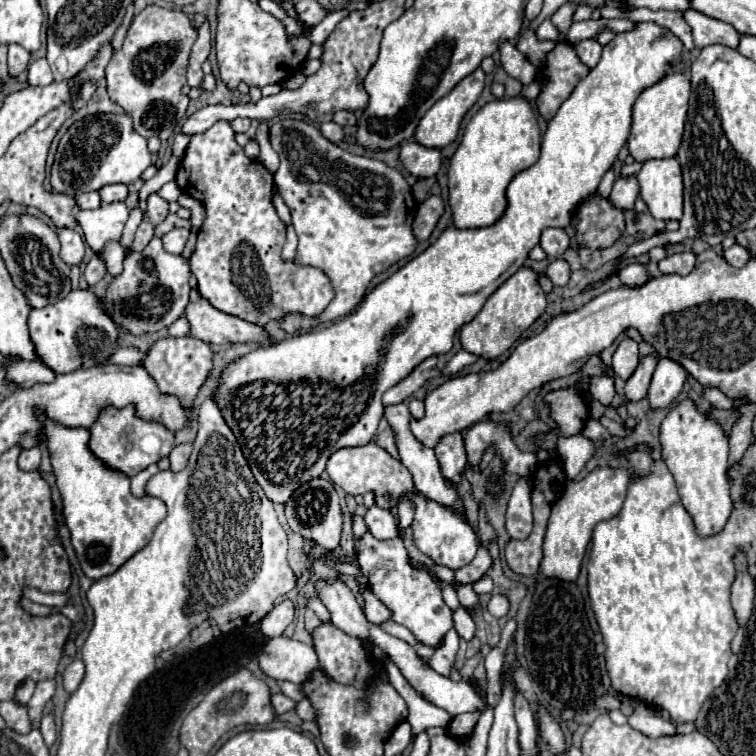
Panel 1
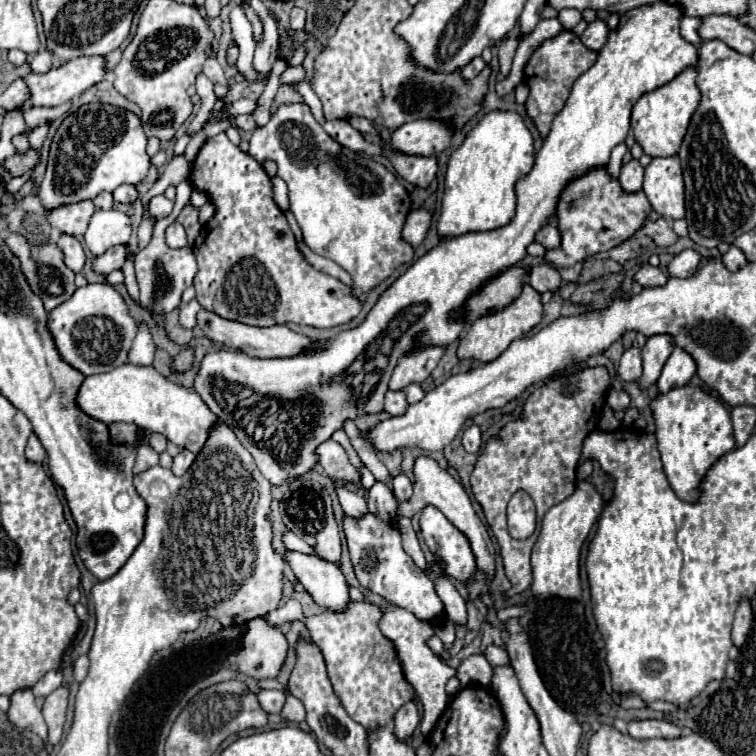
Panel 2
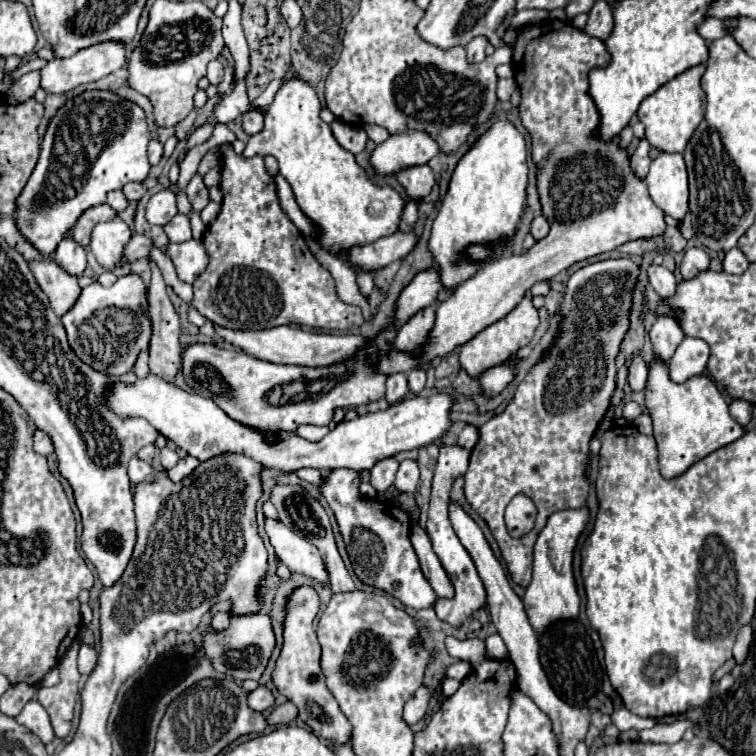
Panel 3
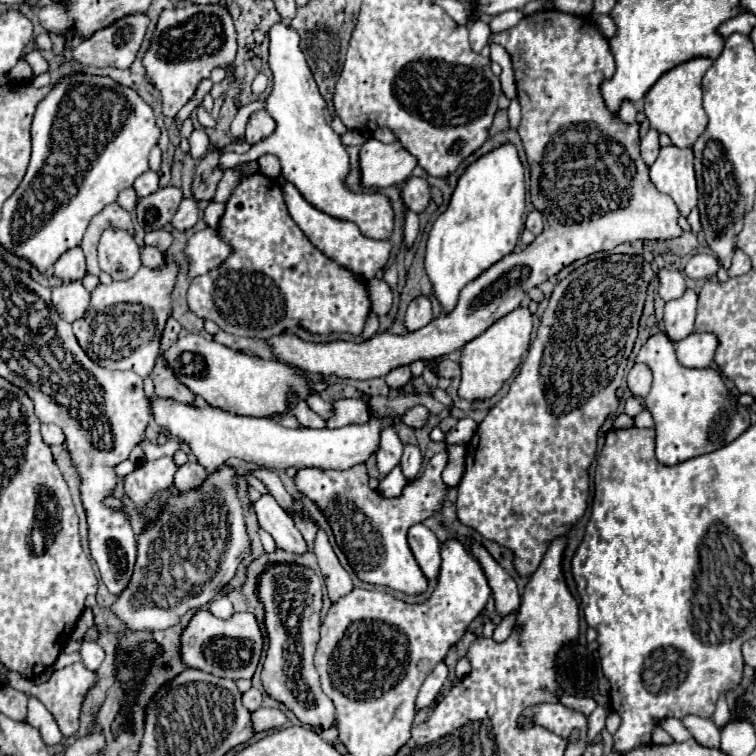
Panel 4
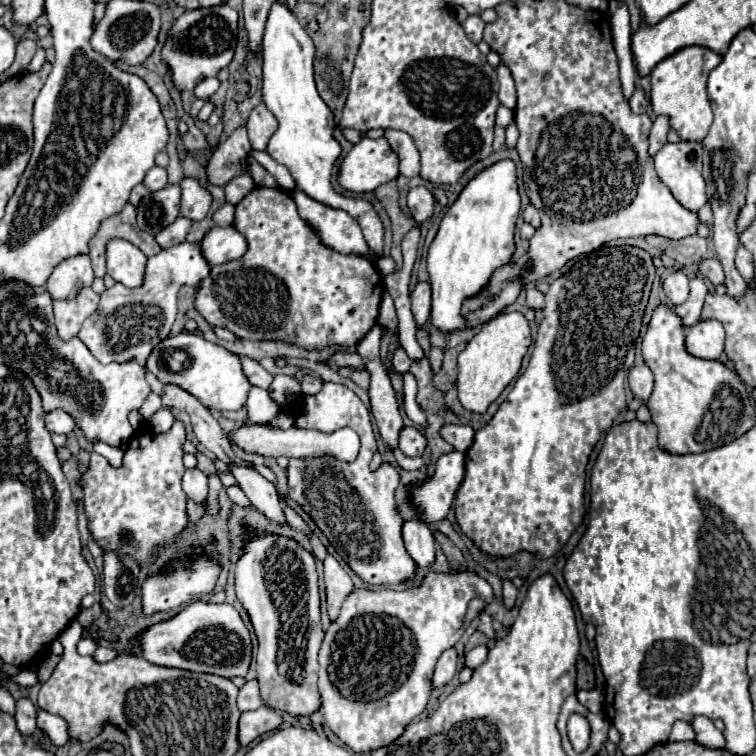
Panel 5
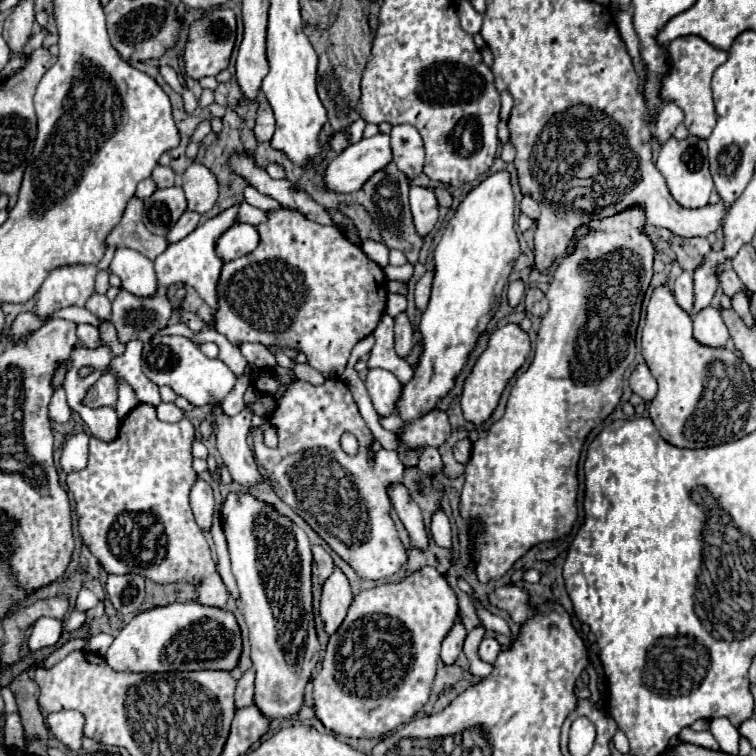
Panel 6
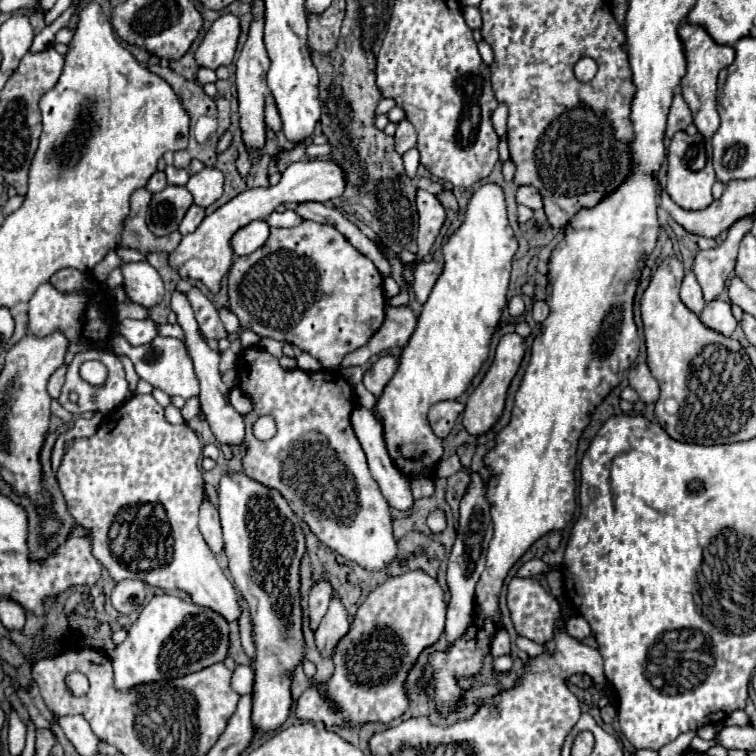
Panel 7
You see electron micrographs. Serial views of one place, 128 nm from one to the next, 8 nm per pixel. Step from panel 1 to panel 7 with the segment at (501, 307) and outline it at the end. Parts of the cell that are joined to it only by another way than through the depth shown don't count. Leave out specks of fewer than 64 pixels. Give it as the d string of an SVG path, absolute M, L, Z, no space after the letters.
M506 334L506 336L502 336L502 340L500 340L500 344L496 348L496 356L494 356L494 360L492 360L492 364L490 364L484 380L470 394L470 398L466 402L466 410L464 410L462 422L464 422L464 428L468 430L468 434L472 434L472 436L486 434L498 422L498 418L504 412L504 402L506 402L508 386L510 386L512 378L516 376L516 372L520 368L520 362L524 358L524 352L526 352L524 338L520 338L518 334Z

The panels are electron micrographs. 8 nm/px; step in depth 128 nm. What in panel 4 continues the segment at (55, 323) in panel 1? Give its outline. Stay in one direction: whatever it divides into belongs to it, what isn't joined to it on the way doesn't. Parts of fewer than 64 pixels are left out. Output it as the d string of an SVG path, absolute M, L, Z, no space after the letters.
M164 260L164 264L160 268L142 266L134 274L132 280L112 282L110 286L100 284L92 292L92 300L90 300L86 316L72 324L74 334L80 342L80 346L84 348L84 352L88 352L88 356L96 364L100 364L108 370L132 370L132 372L140 374L142 378L150 376L154 362L156 362L156 356L160 352L160 340L162 340L166 320L172 316L172 290L176 286L178 270L180 270L180 266L174 260Z

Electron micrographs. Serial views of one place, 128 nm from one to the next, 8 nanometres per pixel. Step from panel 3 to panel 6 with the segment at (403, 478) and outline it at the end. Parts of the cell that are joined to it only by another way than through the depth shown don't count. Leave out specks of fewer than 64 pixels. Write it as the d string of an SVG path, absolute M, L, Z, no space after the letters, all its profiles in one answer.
M440 408L430 410L418 422L404 424L400 416L380 416L380 424L386 430L392 430L400 438L398 454L404 466L416 466L420 458L420 450L426 446L442 446L450 438L450 422L448 414Z

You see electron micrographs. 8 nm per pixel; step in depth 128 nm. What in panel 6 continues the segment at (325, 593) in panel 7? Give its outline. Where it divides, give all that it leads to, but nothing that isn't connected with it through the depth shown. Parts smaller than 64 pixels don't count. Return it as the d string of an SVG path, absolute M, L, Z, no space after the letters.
M312 548L312 554L314 554L314 562L318 566L318 578L320 578L320 584L324 586L324 582L328 580L328 576L334 572L334 564L332 564L332 558L326 550L322 548Z

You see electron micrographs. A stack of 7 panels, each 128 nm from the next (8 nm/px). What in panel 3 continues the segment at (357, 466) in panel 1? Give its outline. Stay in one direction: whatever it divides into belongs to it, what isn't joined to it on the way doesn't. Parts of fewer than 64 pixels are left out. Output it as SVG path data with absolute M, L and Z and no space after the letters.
M300 424L296 432L306 440L322 440L328 434L328 428L320 428L320 426L312 426L312 424Z

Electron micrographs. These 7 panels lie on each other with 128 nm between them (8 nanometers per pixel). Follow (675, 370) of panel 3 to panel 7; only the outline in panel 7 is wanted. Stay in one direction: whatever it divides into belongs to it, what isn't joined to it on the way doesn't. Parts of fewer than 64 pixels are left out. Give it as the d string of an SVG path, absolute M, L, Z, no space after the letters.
M722 300L708 302L706 308L700 314L700 320L708 328L712 328L712 330L716 330L716 332L720 332L724 336L730 336L736 330L736 326L738 326L738 322L736 322L736 318L732 314L732 304L730 302L722 302Z

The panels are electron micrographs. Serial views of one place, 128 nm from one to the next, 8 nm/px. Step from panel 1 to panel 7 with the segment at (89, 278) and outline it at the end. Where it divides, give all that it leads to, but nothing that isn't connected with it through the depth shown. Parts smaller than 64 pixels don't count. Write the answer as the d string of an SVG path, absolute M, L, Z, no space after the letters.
M192 204L192 206L188 208L182 224L180 224L180 232L182 232L182 234L194 232L194 230L200 226L200 222L204 220L204 216L206 216L206 210L200 208L200 206L196 206L196 204Z

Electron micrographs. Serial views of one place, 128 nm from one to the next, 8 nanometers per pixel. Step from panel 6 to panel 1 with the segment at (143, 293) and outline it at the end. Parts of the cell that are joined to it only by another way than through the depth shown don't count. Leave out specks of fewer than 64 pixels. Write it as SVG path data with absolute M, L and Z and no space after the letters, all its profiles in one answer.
M124 202L78 212L78 222L84 232L84 240L94 252L102 250L108 242L118 242L122 238L126 220L128 208Z

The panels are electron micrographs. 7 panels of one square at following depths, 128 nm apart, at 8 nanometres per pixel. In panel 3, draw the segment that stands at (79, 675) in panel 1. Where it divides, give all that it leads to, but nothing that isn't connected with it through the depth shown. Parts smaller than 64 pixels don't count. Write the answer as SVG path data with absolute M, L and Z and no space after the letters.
M82 644L80 652L78 652L78 670L82 674L90 674L94 670L96 662L98 662L98 652L92 646Z

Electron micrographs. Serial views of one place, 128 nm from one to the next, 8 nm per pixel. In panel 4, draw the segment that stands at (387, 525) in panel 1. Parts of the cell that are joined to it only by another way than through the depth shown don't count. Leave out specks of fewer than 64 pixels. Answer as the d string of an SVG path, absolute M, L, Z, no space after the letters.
M384 426L380 432L380 446L376 452L376 460L378 460L378 470L382 476L390 474L390 470L400 462L402 456L402 442L400 436L396 432L394 426Z

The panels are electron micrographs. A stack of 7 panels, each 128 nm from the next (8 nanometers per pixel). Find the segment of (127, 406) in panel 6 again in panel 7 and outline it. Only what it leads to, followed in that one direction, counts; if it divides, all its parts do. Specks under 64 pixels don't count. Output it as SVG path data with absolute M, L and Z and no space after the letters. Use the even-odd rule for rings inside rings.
M88 350L88 352L78 352L78 354L74 356L74 360L70 362L68 372L66 372L66 382L64 382L64 388L62 388L62 394L60 394L58 402L60 402L68 412L72 412L72 414L84 414L84 412L102 412L102 414L106 414L106 412L114 410L114 408L118 408L130 394L132 394L132 392L128 390L128 384L126 384L126 378L124 378L124 368L122 368L120 358L118 358L114 352L110 352L110 350ZM84 360L100 360L100 362L108 368L108 380L106 380L106 386L104 386L104 388L94 388L94 386L86 384L86 382L78 376L78 368L80 368L80 364L82 364ZM72 390L78 392L78 396L80 396L76 404L72 404L72 402L68 400L68 394L70 394Z

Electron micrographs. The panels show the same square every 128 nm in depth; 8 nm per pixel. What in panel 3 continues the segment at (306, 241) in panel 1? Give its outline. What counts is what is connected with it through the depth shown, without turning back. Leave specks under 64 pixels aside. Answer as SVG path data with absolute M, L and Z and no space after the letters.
M302 78L284 80L284 84L280 86L280 90L274 96L274 102L270 104L270 108L266 112L264 132L250 136L242 156L252 158L252 156L272 154L278 160L280 174L292 186L296 202L300 204L302 212L320 226L322 234L318 238L318 244L324 250L328 250L330 254L342 256L346 252L346 248L350 248L350 246L370 244L382 236L394 234L398 230L398 224L400 224L404 202L402 202L400 194L396 190L392 190L390 186L376 186L368 180L366 172L356 164L354 154L350 154L348 150L344 150L336 142L330 126L320 118L320 110L322 110L320 98L318 98L318 94L310 82L306 82Z

